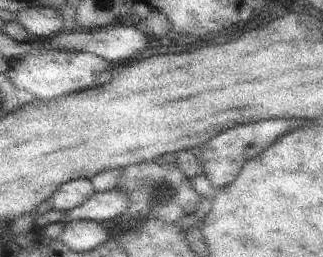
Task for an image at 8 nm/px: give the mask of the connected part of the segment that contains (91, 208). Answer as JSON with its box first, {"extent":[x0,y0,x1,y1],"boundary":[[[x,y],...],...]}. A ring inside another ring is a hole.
{"extent":[63,189,132,224],"boundary":[[[113,189],[102,193],[96,192],[80,207],[68,211],[63,222],[83,219],[102,224],[111,223],[114,218],[126,211],[131,202],[132,198],[127,191]]]}

